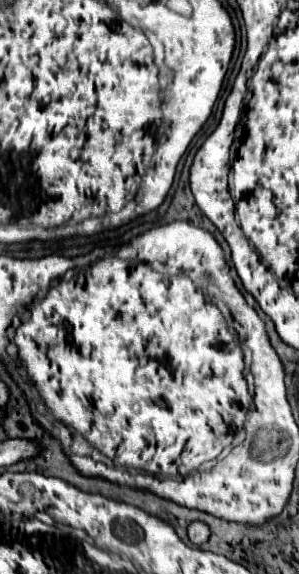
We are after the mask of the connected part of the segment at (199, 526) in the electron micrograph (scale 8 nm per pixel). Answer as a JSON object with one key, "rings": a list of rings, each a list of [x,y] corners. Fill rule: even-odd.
{"rings":[[[193,522],[193,524],[189,524],[187,536],[189,536],[189,540],[191,540],[193,544],[199,546],[199,544],[207,542],[207,538],[209,538],[209,528],[207,528],[203,522]]]}

